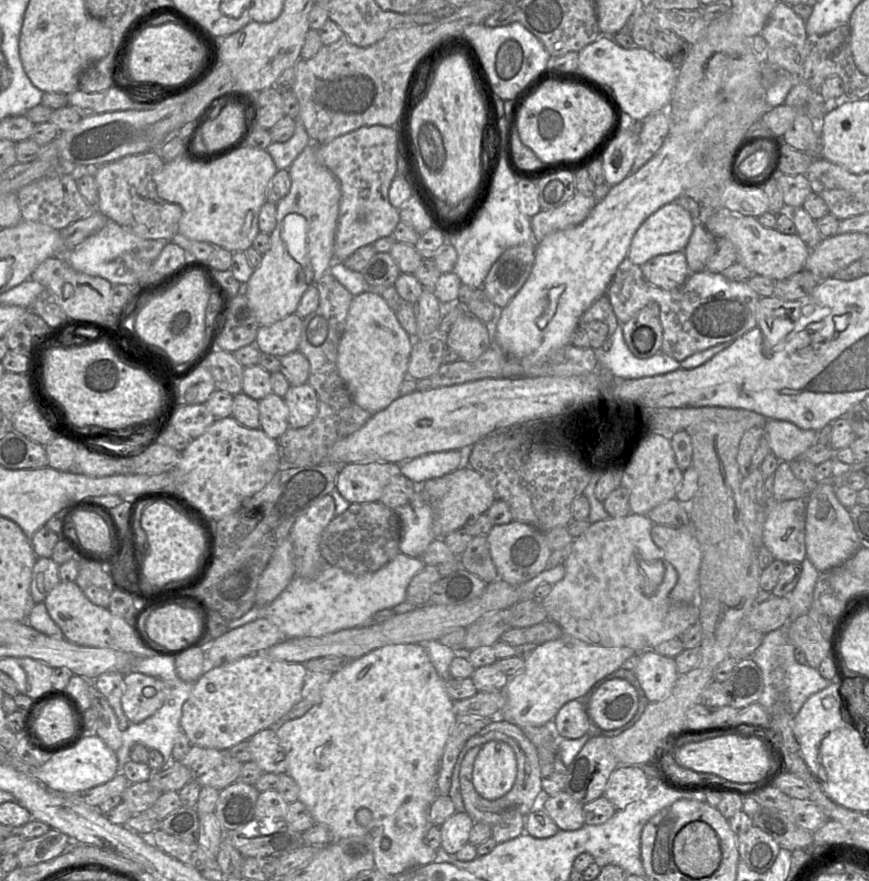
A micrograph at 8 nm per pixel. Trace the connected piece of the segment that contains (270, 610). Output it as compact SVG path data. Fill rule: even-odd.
M399 553L392 561L366 575L353 575L342 569L329 566L324 561L324 569L314 579L295 577L287 588L265 608L253 607L241 618L228 624L228 631L250 623L259 617L264 617L275 624L284 635L284 639L302 637L321 637L340 630L360 627L370 624L374 614L385 608L394 606L406 600L406 591L411 579L424 568L425 564L420 557L411 557Z

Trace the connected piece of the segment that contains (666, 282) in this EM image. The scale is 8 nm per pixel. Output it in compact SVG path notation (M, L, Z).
M684 251L655 256L643 264L641 270L649 283L664 290L683 286L690 276Z

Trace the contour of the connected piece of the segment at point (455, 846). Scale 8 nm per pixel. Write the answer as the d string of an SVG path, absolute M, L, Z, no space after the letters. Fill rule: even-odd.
M456 811L441 826L441 847L448 854L454 855L467 842L474 824L473 819L466 812Z

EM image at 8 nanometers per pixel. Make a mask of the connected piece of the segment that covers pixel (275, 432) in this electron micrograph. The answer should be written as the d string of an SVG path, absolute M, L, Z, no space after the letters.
M271 393L259 400L259 422L267 436L278 440L289 428L288 407L284 397Z

